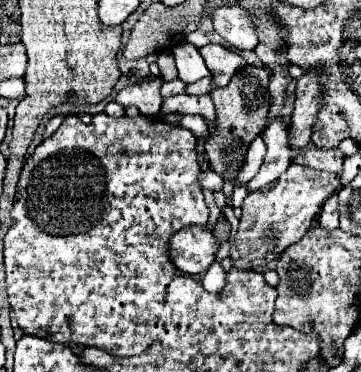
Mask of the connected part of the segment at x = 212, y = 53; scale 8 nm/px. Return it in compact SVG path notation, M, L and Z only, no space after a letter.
M211 43L211 45L201 47L199 51L201 51L201 57L205 59L211 75L215 77L215 87L225 87L231 81L231 77L247 65L241 55L225 49L223 45Z

